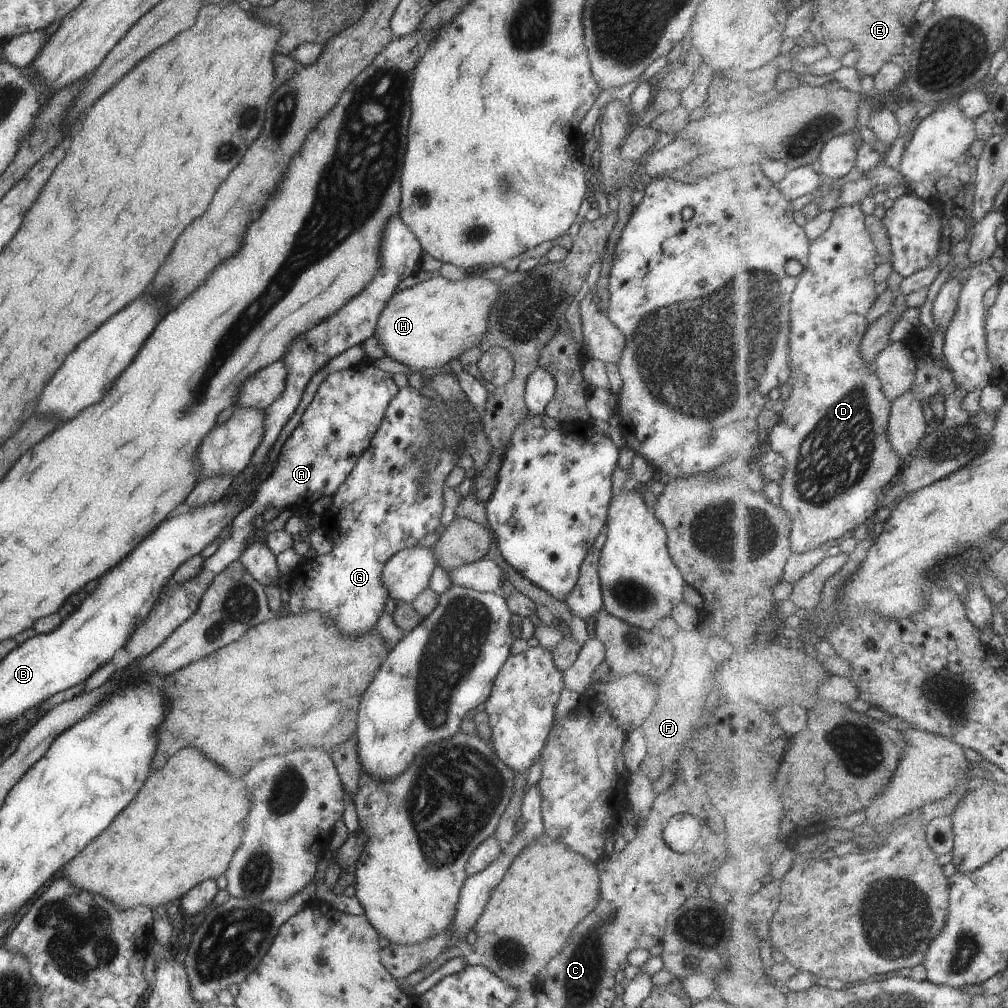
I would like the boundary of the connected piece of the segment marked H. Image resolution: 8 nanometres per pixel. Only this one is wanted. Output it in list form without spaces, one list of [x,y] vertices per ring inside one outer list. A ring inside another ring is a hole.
[[[436,274],[429,280],[412,284],[410,288],[393,293],[383,310],[380,310],[373,336],[377,336],[383,346],[384,356],[389,356],[391,360],[396,360],[411,370],[432,372],[447,369],[447,362],[457,359],[465,349],[478,345],[484,337],[488,314],[499,291],[497,282],[485,277],[465,276],[460,281],[450,281]]]

